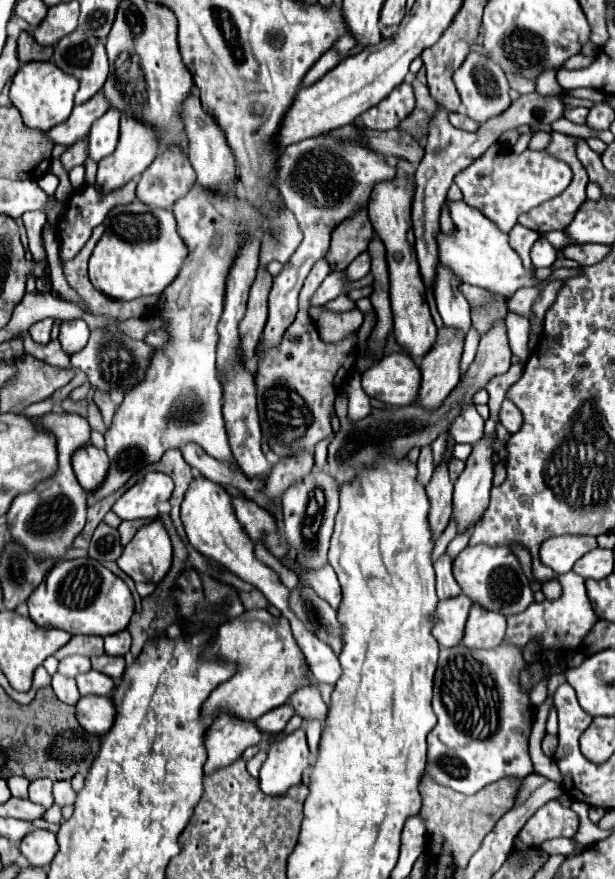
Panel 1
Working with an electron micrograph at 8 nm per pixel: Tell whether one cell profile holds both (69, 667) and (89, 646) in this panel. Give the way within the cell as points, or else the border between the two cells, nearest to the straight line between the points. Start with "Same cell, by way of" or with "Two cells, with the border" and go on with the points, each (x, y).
Two cells, with the border (59, 662), (62, 659), (69, 657), (70, 655), (83, 655), (84, 657), (91, 658)

